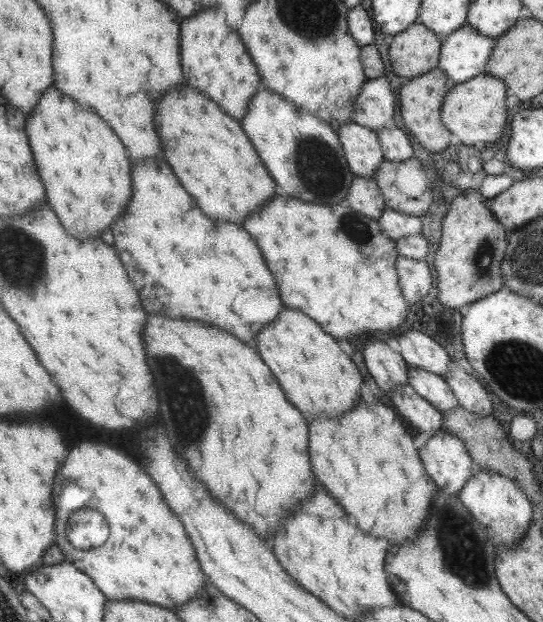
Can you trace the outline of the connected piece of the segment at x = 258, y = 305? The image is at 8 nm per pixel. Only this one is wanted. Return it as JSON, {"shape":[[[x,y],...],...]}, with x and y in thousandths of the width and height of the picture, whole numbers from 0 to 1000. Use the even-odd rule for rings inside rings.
{"shape":[[[284,256],[262,259],[258,265],[243,268],[239,285],[243,317],[228,342],[210,355],[206,378],[214,410],[221,413],[225,429],[236,439],[236,449],[258,468],[254,481],[267,503],[298,503],[313,513],[376,516],[390,526],[420,532],[424,539],[431,539],[431,545],[442,545],[446,551],[468,558],[464,545],[471,532],[479,532],[479,526],[508,513],[519,494],[512,484],[512,465],[505,458],[505,449],[490,432],[486,416],[468,387],[453,378],[449,368],[427,362],[424,394],[424,381],[405,378],[398,368],[401,359],[368,342],[357,320],[331,301],[328,288],[302,262]]]}

